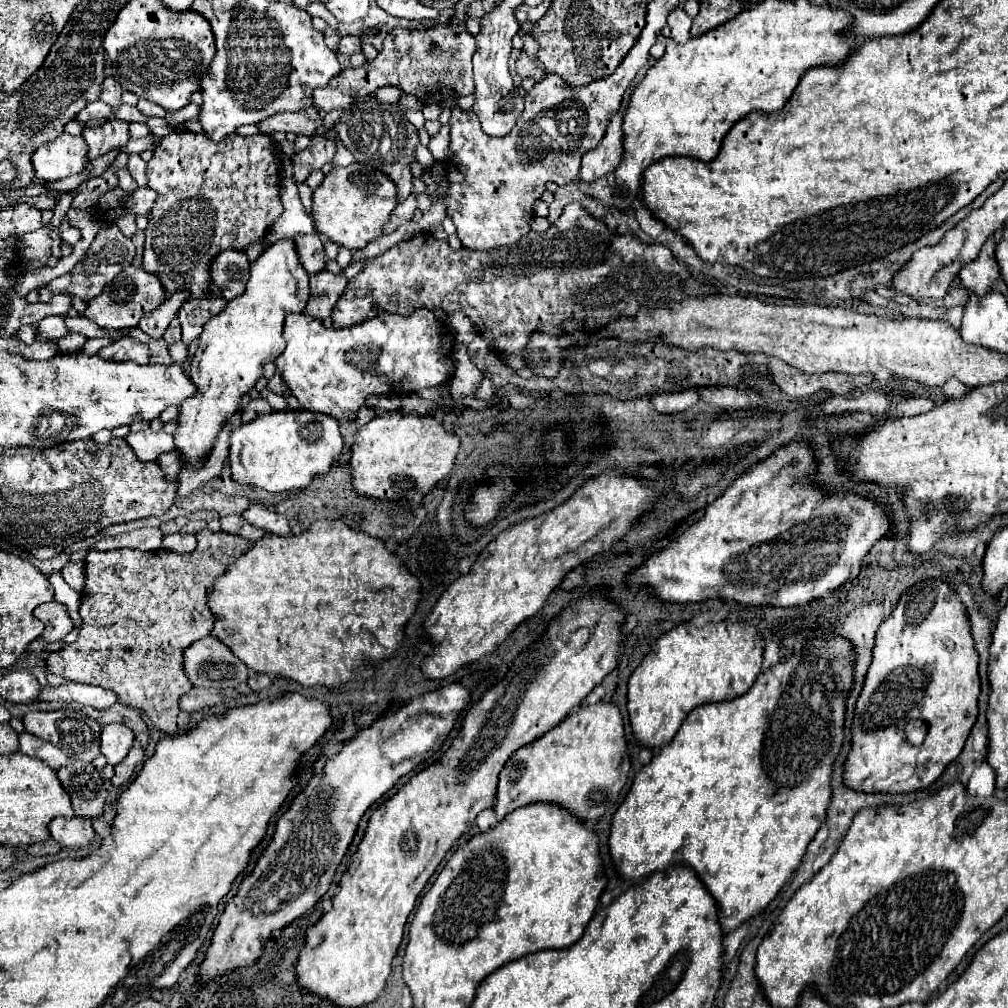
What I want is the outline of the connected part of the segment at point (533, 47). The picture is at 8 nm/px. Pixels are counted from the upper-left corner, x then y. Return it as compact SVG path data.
M518 31L518 35L522 37L522 41L524 41L524 51L530 55L530 59L534 61L534 57L536 57L536 53L538 53L538 41L530 35L530 33L526 33L526 31Z

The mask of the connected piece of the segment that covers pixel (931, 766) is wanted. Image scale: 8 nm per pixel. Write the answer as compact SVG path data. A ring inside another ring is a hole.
M926 579L926 581L910 587L900 597L900 601L898 601L896 609L892 611L892 615L880 625L880 629L876 633L876 643L874 643L874 649L872 649L872 663L870 663L870 667L866 671L862 693L860 693L860 697L856 701L856 709L854 709L854 719L852 719L852 729L850 729L852 747L850 747L848 757L844 761L844 775L842 775L844 785L848 789L862 791L862 793L914 793L914 791L930 787L942 775L942 771L960 755L960 751L964 747L964 741L966 741L966 737L968 737L968 733L970 733L970 729L972 729L972 725L976 721L976 715L978 715L978 693L980 693L980 679L978 679L976 659L978 659L978 653L974 649L974 641L972 641L972 635L970 635L970 625L968 625L966 609L962 607L962 603L956 597L956 593L940 579ZM906 719L922 719L922 721L926 721L928 735L926 735L926 741L920 747L912 747L906 741L904 731L902 731Z

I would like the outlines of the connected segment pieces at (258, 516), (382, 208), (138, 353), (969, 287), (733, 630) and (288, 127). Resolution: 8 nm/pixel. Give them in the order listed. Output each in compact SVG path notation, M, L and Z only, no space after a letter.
M250 505L250 507L242 513L242 517L244 517L250 525L260 527L260 529L264 529L266 533L272 533L272 535L290 535L290 525L288 525L288 521L286 521L282 515L278 515L276 511L264 507L264 505Z
M352 163L342 169L334 167L324 177L322 185L314 191L312 217L320 235L326 235L330 241L354 251L366 247L372 239L382 235L382 229L390 223L396 205L398 189L386 173L364 163Z
M126 335L116 341L112 341L108 347L102 347L98 351L98 357L108 359L108 361L134 361L134 363L148 363L150 361L150 351L144 343L138 339Z
M990 237L986 241L986 245L982 247L978 259L972 261L970 265L966 265L962 269L962 273L958 275L958 281L968 291L968 295L982 297L990 291L992 283L1000 279L1000 269L994 259L994 243L996 243L996 239Z
M690 623L678 625L670 633L662 635L652 651L642 659L638 669L628 679L628 715L636 741L642 747L660 751L678 733L686 715L706 703L722 703L744 695L756 681L762 665L762 639L754 627L744 623L708 623L694 627Z
M314 107L294 111L294 113L278 113L276 117L268 117L260 123L256 123L260 133L272 135L276 131L294 131L296 135L314 135L316 127L322 123L320 113L314 111Z

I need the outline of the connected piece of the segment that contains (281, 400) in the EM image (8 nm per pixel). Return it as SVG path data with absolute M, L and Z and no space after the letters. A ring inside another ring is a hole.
M264 389L260 395L262 395L262 397L266 397L266 401L268 401L276 411L286 409L286 397L284 397L284 395L274 395L274 393L272 393L272 391L268 391L268 389Z

